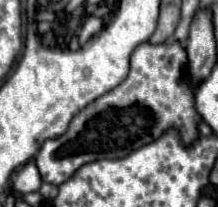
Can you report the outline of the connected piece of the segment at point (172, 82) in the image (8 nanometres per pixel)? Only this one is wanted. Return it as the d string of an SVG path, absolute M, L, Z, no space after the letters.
M145 42L131 54L129 76L115 90L85 106L61 138L47 140L35 156L35 164L43 182L59 186L79 166L101 158L123 158L139 146L153 142L171 126L181 132L183 144L191 144L199 136L197 122L199 114L193 108L185 50L177 42L157 46Z

